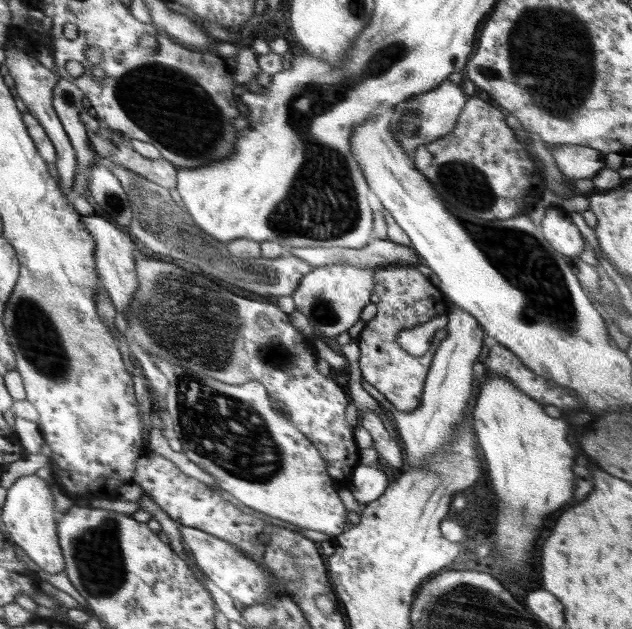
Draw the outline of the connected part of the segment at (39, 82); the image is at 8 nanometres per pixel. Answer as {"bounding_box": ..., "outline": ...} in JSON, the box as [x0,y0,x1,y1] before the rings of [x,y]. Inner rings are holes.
{"bounding_box":[4,33,77,195],"outline":[[[16,33],[8,38],[8,42],[4,46],[6,55],[5,66],[10,71],[10,76],[15,80],[16,94],[23,100],[28,108],[28,112],[44,127],[48,138],[52,141],[56,149],[56,170],[60,177],[59,188],[64,195],[68,194],[73,188],[75,181],[74,174],[77,170],[77,158],[75,148],[72,146],[69,136],[64,130],[62,121],[56,114],[52,104],[53,88],[59,81],[59,76],[44,68],[35,57],[36,43],[24,43],[20,37],[20,33]],[[16,36],[16,38],[14,38]]]}

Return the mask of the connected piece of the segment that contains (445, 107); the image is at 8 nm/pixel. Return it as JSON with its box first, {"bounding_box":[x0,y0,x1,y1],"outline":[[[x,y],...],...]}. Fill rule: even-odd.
{"bounding_box":[389,78,467,154],"outline":[[[446,78],[432,90],[411,96],[393,108],[389,122],[392,136],[404,152],[412,154],[421,144],[428,144],[448,134],[455,127],[467,100],[465,91],[460,89],[459,82]]]}

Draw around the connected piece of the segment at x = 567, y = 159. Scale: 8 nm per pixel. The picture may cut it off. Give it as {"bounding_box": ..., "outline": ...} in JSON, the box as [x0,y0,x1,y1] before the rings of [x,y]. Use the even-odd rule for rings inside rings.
{"bounding_box":[551,144,606,179],"outline":[[[560,144],[551,150],[566,178],[592,179],[606,167],[606,153],[575,144]]]}

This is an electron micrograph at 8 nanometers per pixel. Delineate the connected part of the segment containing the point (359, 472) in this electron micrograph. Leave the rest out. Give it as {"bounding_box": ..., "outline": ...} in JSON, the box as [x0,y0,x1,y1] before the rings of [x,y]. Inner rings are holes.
{"bounding_box":[346,462,390,506],"outline":[[[361,462],[352,471],[349,484],[346,485],[352,492],[352,496],[361,506],[375,501],[390,484],[388,477],[379,462],[364,465]]]}

